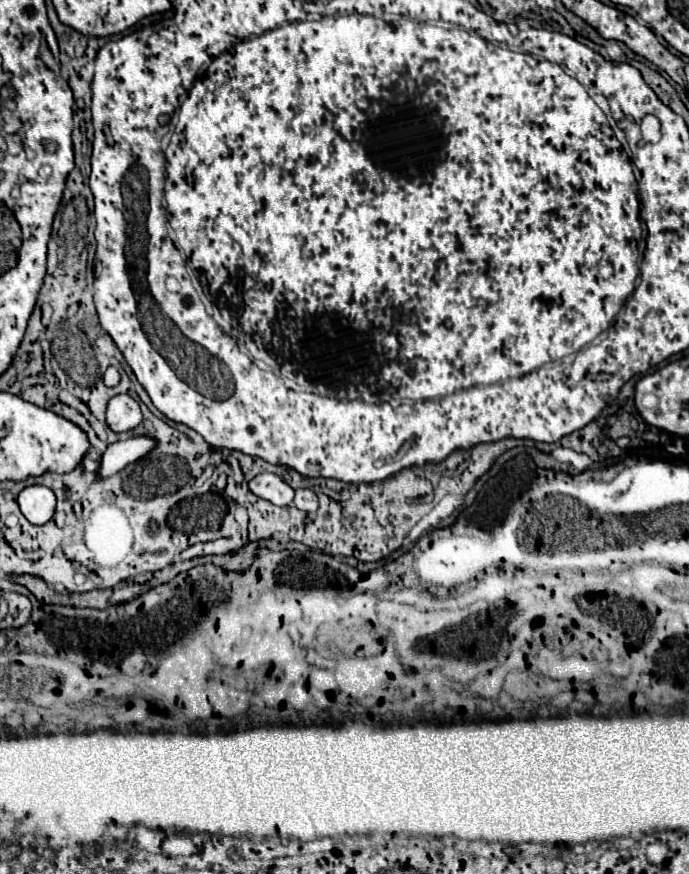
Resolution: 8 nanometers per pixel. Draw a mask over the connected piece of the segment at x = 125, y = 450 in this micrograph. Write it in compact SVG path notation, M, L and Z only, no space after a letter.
M133 435L123 441L115 441L107 447L107 451L101 457L101 469L99 475L109 477L121 469L125 469L129 463L135 463L149 455L157 447L157 439L153 435Z

